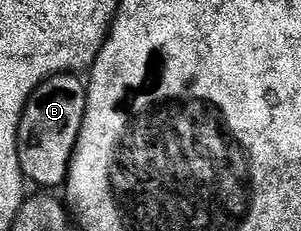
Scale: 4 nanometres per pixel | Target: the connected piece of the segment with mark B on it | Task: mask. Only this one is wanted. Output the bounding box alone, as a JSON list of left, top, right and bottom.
[18,74,88,188]

